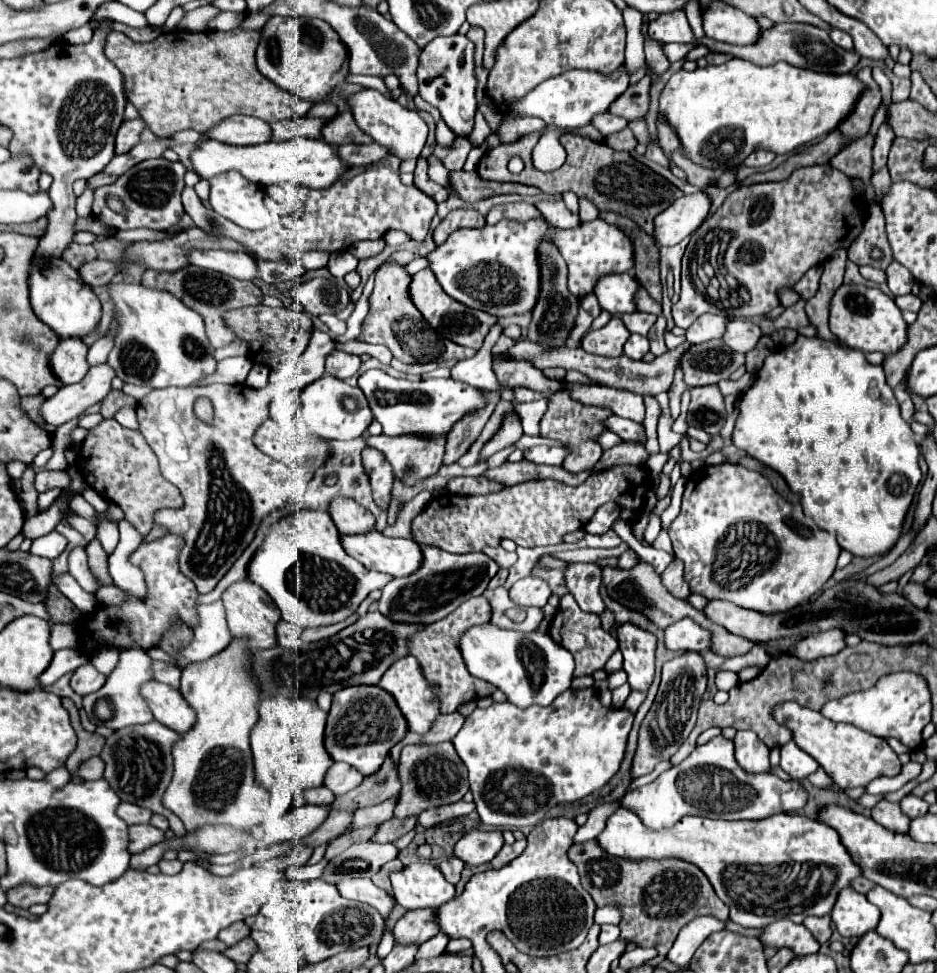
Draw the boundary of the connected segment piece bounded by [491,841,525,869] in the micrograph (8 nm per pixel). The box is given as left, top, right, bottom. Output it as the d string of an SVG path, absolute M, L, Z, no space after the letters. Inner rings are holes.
M515 841L513 845L503 845L503 849L495 855L495 859L491 861L491 865L495 869L499 869L499 867L507 865L509 861L513 861L513 857L519 857L523 853L523 849L525 849L525 841Z

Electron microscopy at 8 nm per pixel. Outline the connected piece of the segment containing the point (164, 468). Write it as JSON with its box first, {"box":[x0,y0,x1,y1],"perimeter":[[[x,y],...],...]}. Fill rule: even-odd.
{"box":[137,385,307,593],"perimeter":[[[205,385],[205,387],[165,387],[153,389],[145,395],[137,405],[139,431],[147,439],[149,447],[159,459],[161,475],[173,483],[183,499],[183,509],[161,509],[155,515],[155,523],[167,527],[169,533],[181,535],[187,543],[179,555],[181,571],[193,579],[199,593],[209,593],[219,579],[229,571],[229,567],[241,557],[245,547],[255,537],[259,523],[279,507],[287,507],[289,503],[301,503],[307,479],[297,477],[283,463],[273,461],[269,455],[259,451],[253,443],[255,431],[269,419],[269,403],[271,395],[267,389],[251,389],[247,385]],[[199,397],[207,397],[213,403],[215,419],[213,425],[205,425],[193,413],[193,405]]]}

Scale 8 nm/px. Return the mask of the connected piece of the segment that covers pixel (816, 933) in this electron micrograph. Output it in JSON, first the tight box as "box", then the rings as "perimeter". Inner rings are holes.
{"box":[803,915,831,943],"perimeter":[[[823,915],[823,917],[807,917],[803,921],[803,925],[813,933],[813,937],[819,941],[819,943],[827,943],[831,939],[831,917],[829,915]]]}

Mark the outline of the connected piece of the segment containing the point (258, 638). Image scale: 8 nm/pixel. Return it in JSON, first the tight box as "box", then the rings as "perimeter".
{"box":[223,579,281,649],"perimeter":[[[249,579],[237,581],[223,593],[223,603],[227,609],[227,623],[231,637],[247,637],[251,649],[269,649],[277,645],[275,625],[279,623],[281,613],[273,605],[273,599],[269,599],[269,595],[259,585],[255,585]]]}

